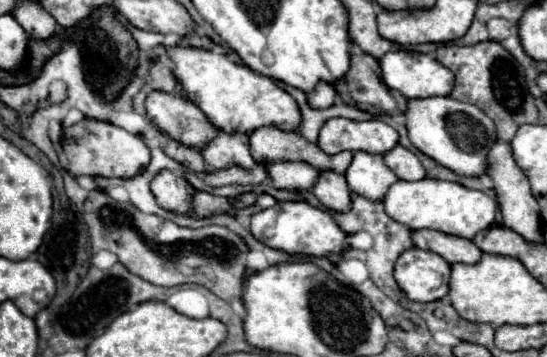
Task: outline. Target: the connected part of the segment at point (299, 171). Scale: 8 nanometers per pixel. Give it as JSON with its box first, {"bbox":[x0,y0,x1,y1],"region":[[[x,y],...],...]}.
{"bbox":[266,162,318,190],"region":[[[280,162],[266,166],[270,184],[278,190],[312,190],[318,182],[318,170],[306,162]]]}

